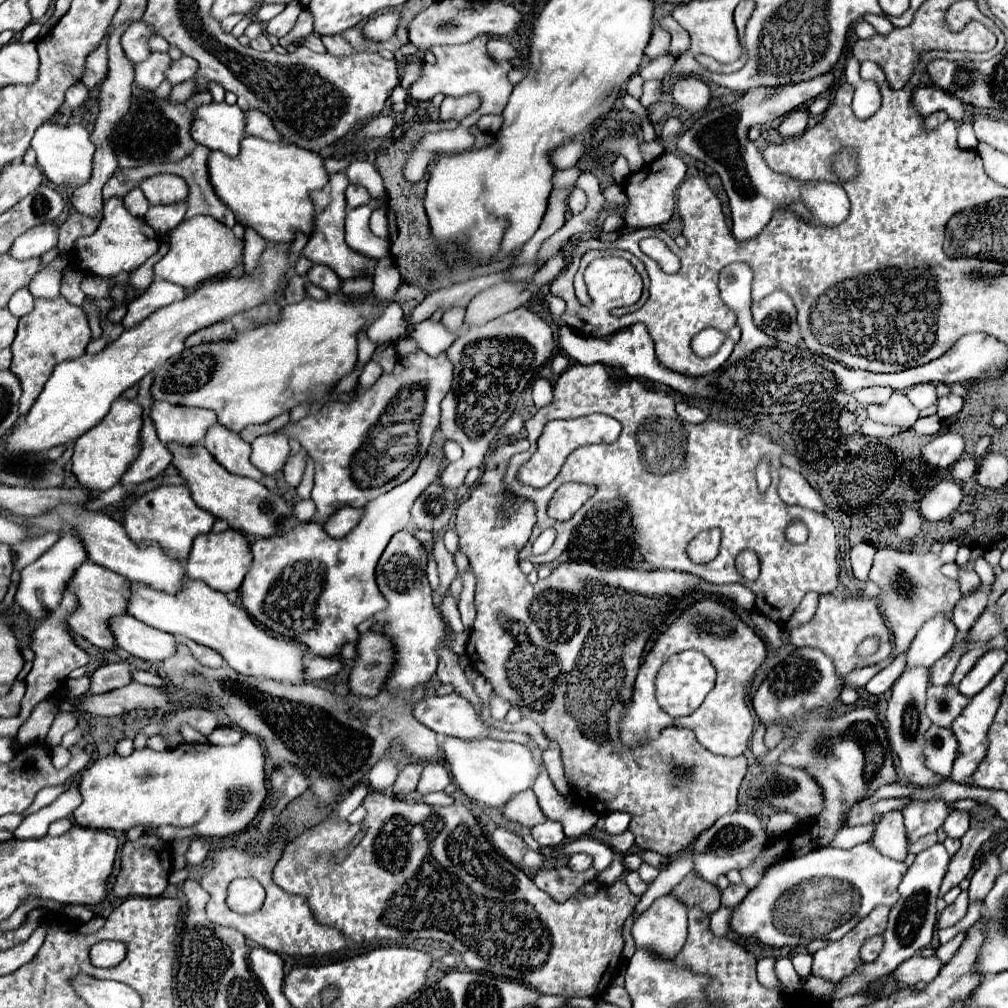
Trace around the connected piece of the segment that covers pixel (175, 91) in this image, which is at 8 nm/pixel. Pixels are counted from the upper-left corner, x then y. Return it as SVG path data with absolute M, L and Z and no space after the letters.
M194 78L172 87L169 99L172 103L184 103L195 92Z

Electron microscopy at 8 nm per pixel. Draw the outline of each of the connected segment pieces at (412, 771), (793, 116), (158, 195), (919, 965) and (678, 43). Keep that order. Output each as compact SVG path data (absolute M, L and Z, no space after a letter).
M420 761L408 763L408 765L400 771L400 775L398 775L398 779L396 779L396 783L394 783L394 791L396 791L396 793L398 793L398 791L404 791L404 793L406 793L406 791L416 789L422 769L424 769L424 765L420 765Z
M796 109L796 111L792 111L792 113L788 113L786 117L784 117L784 121L780 123L780 135L784 137L784 139L788 139L788 137L796 137L796 135L802 135L804 133L804 120L806 121L806 114L802 112L802 109Z
M162 173L148 177L140 189L148 197L150 205L172 205L176 201L186 201L188 199L188 185L182 177Z
M914 955L906 959L904 963L900 963L892 975L896 981L902 981L906 985L916 985L920 981L930 983L938 975L940 969L942 969L942 963L936 955L928 959L922 955Z
M672 15L660 17L660 19L658 19L658 25L670 33L670 37L672 37L670 53L672 53L674 57L682 55L682 53L690 47L690 37L688 37L688 33L686 33L686 31L684 31L676 21L674 21L674 17L672 17Z

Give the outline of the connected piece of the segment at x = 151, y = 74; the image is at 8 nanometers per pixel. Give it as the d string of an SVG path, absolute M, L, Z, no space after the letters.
M152 53L146 61L142 61L134 67L136 69L134 85L140 89L154 91L164 81L164 71L168 69L170 63L172 63L172 59L168 57L168 53Z

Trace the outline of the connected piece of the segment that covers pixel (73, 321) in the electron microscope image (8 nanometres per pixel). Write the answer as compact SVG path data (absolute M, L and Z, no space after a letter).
M62 295L56 297L56 301L44 301L34 299L34 309L28 313L28 317L22 317L18 323L18 333L12 343L12 365L10 371L20 379L22 385L22 397L20 397L20 415L24 417L36 397L42 393L44 383L50 377L50 371L54 365L76 359L86 351L86 345L90 341L90 327L88 317L82 311L82 307L70 305Z

